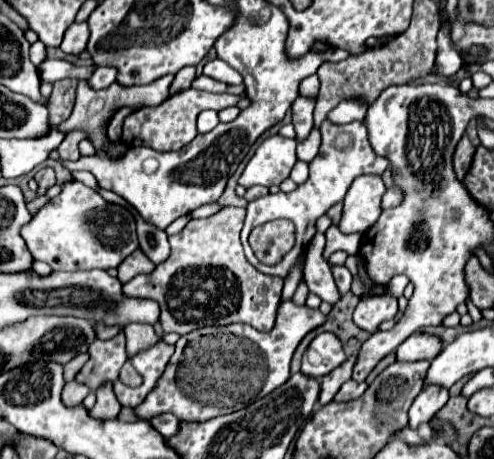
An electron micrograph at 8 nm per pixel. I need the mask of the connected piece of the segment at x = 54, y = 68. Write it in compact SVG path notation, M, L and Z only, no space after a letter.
M45 59L37 71L41 81L59 81L63 77L79 77L79 79L87 79L93 73L93 65L91 67L73 67L67 61L59 61L59 59Z

